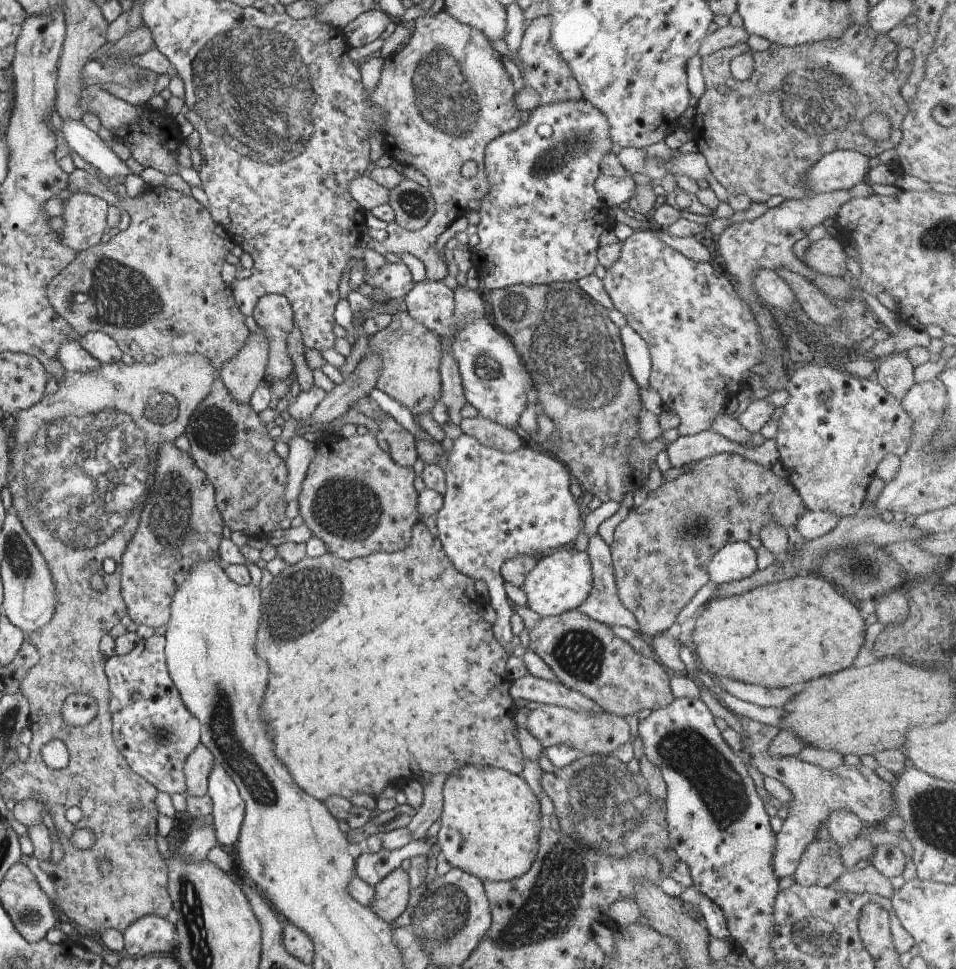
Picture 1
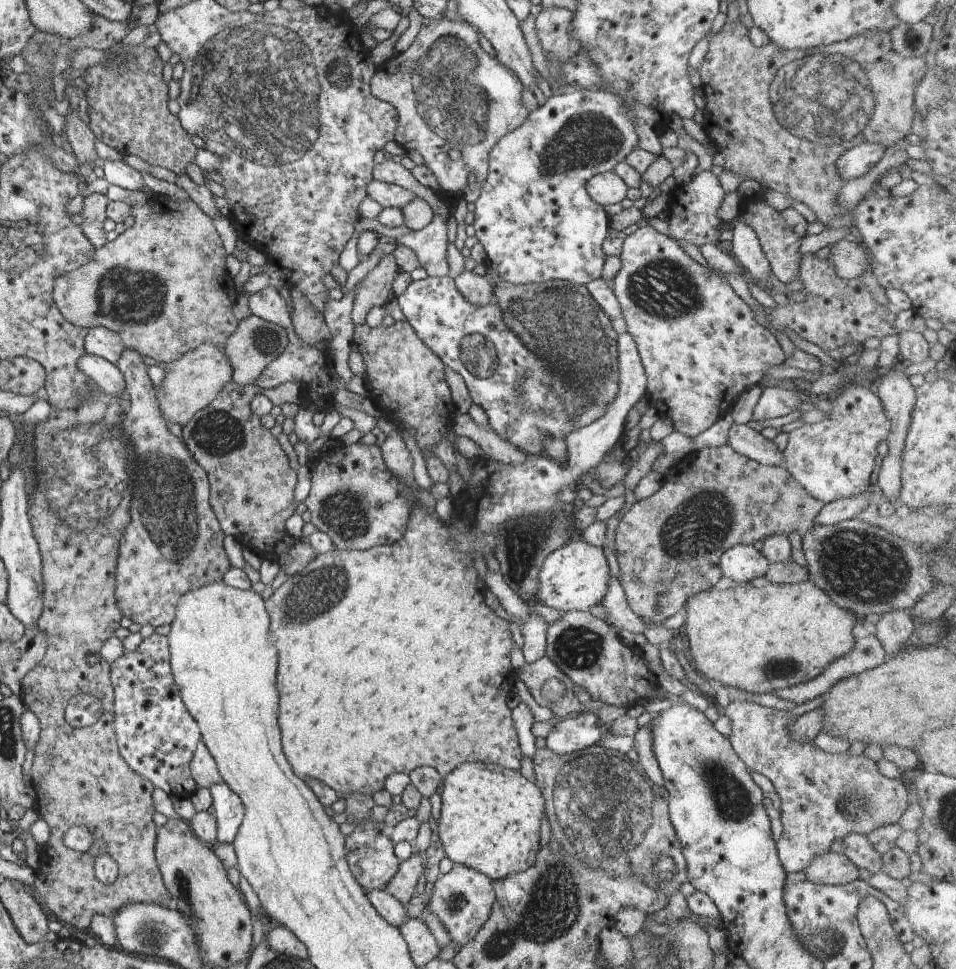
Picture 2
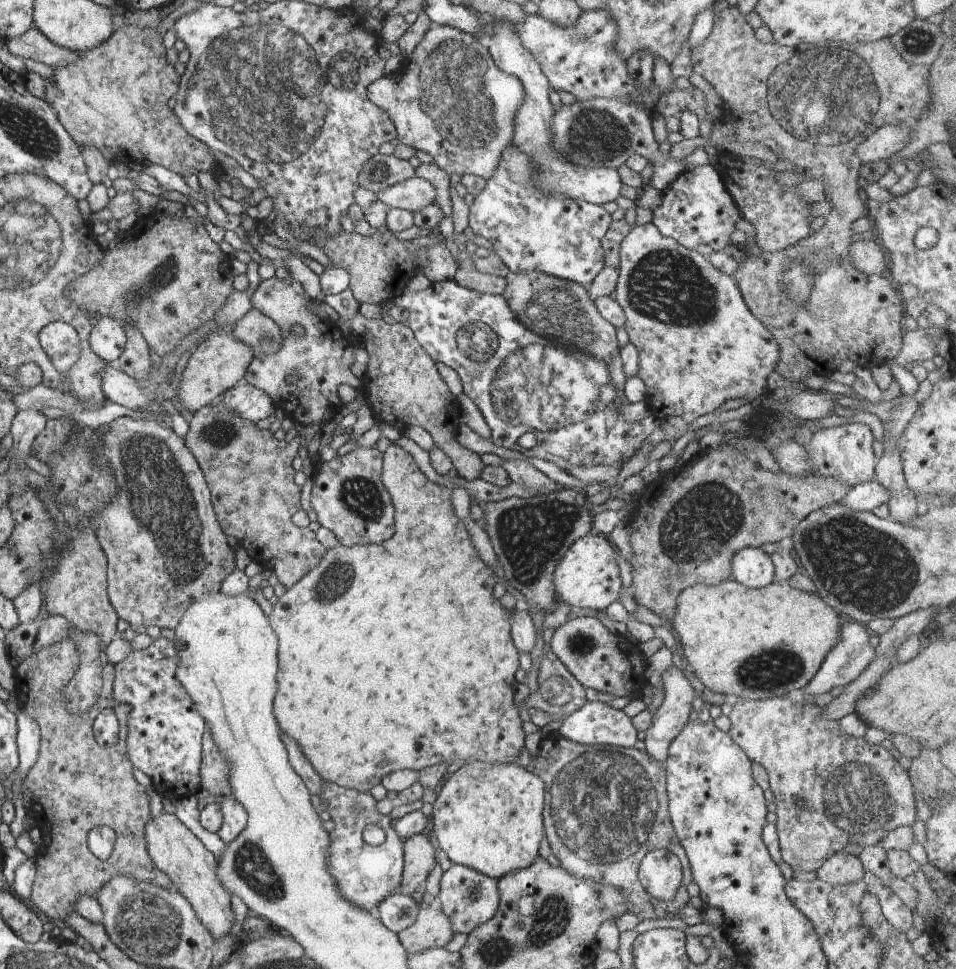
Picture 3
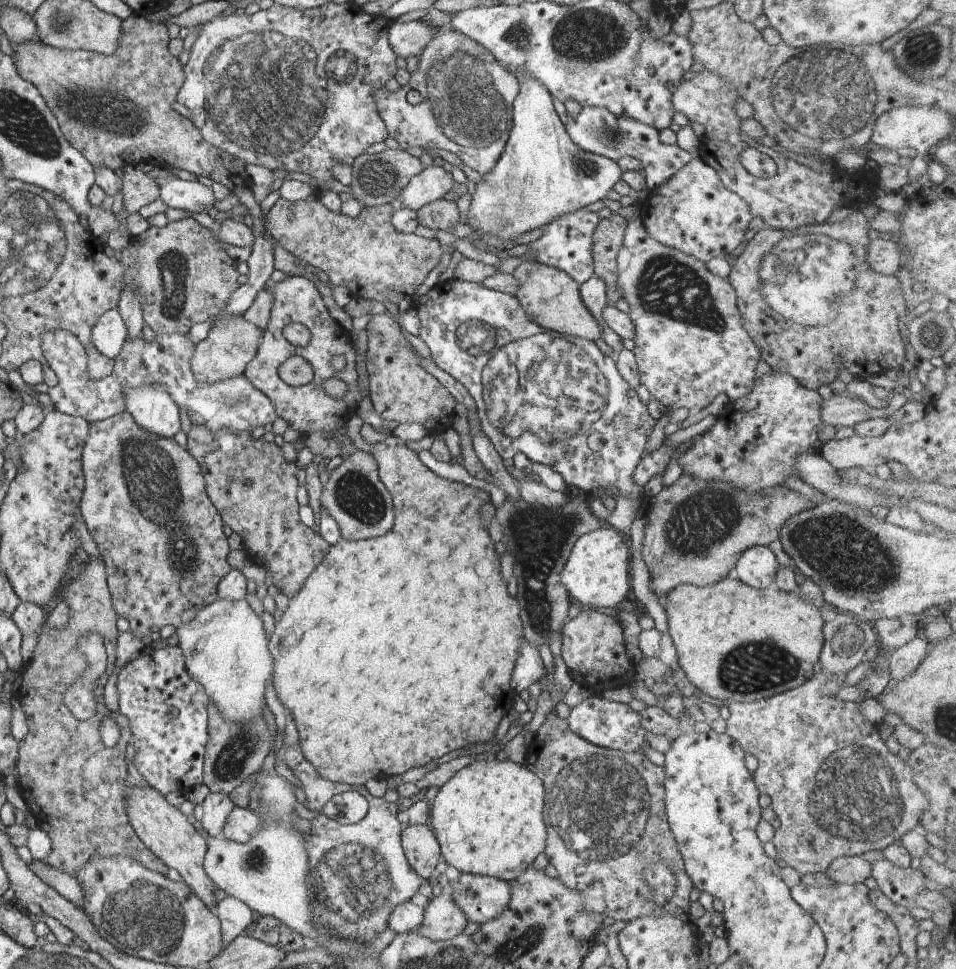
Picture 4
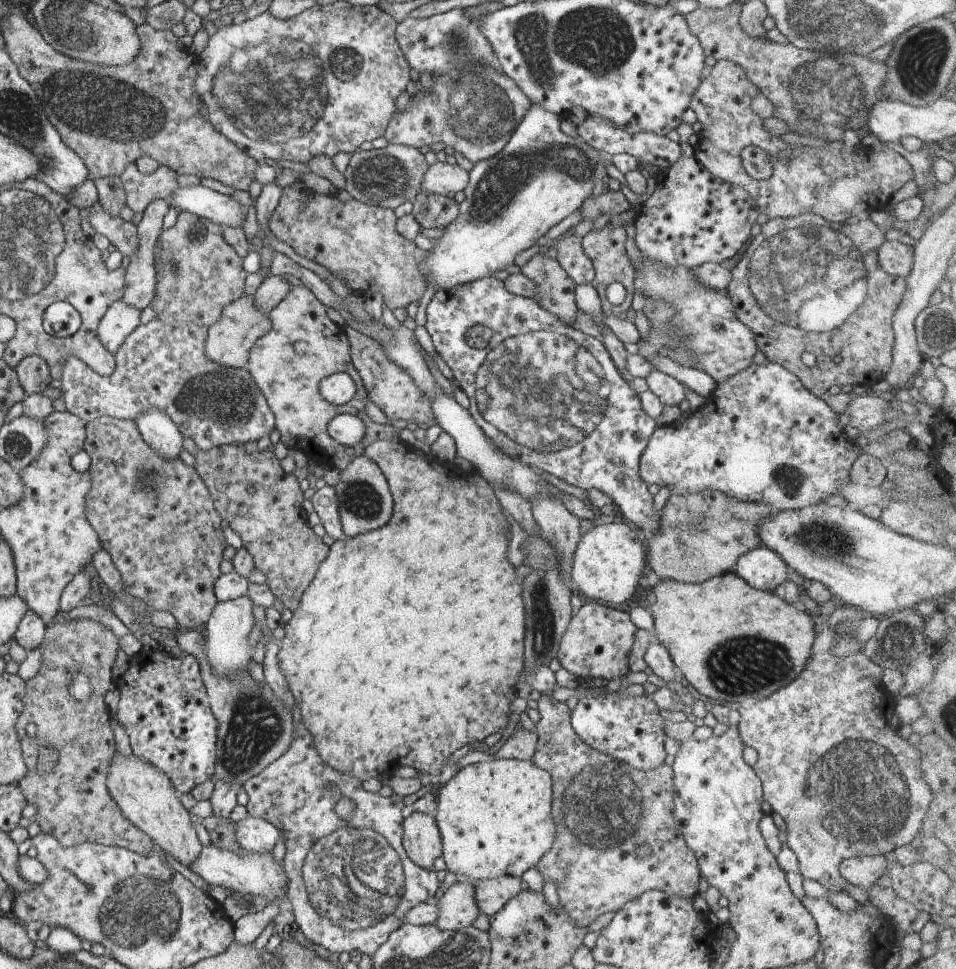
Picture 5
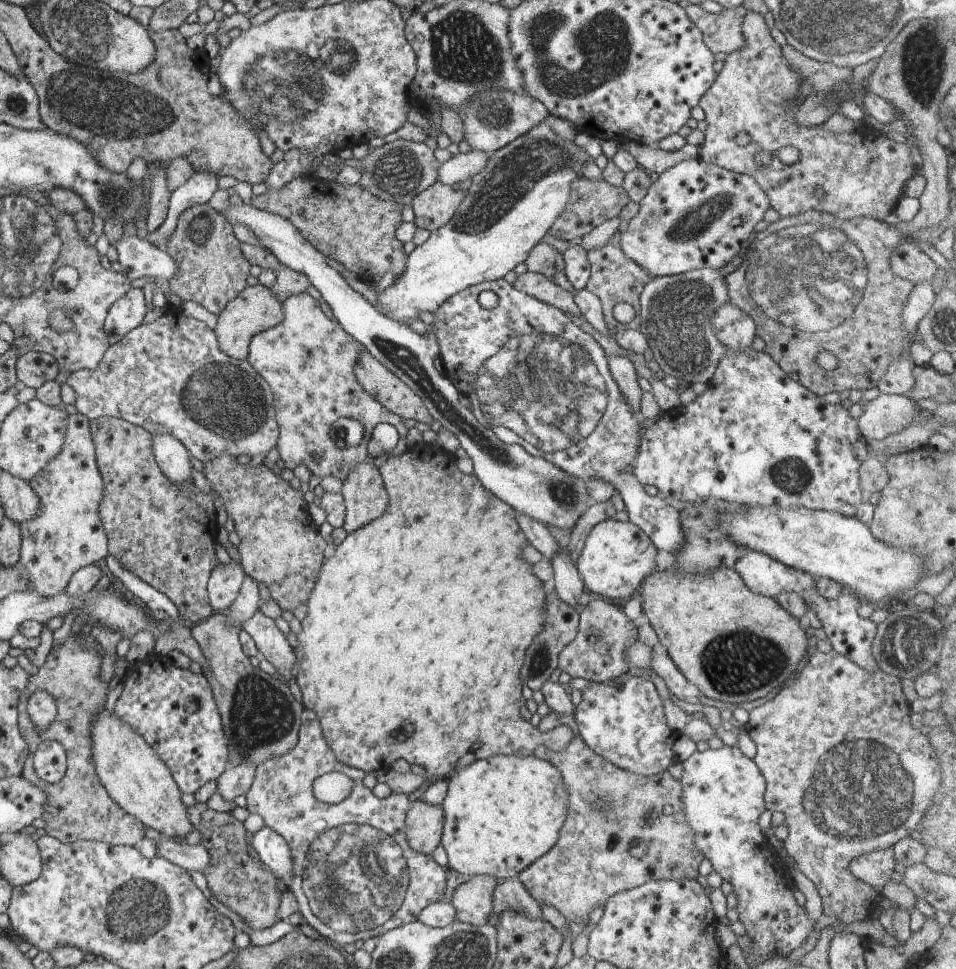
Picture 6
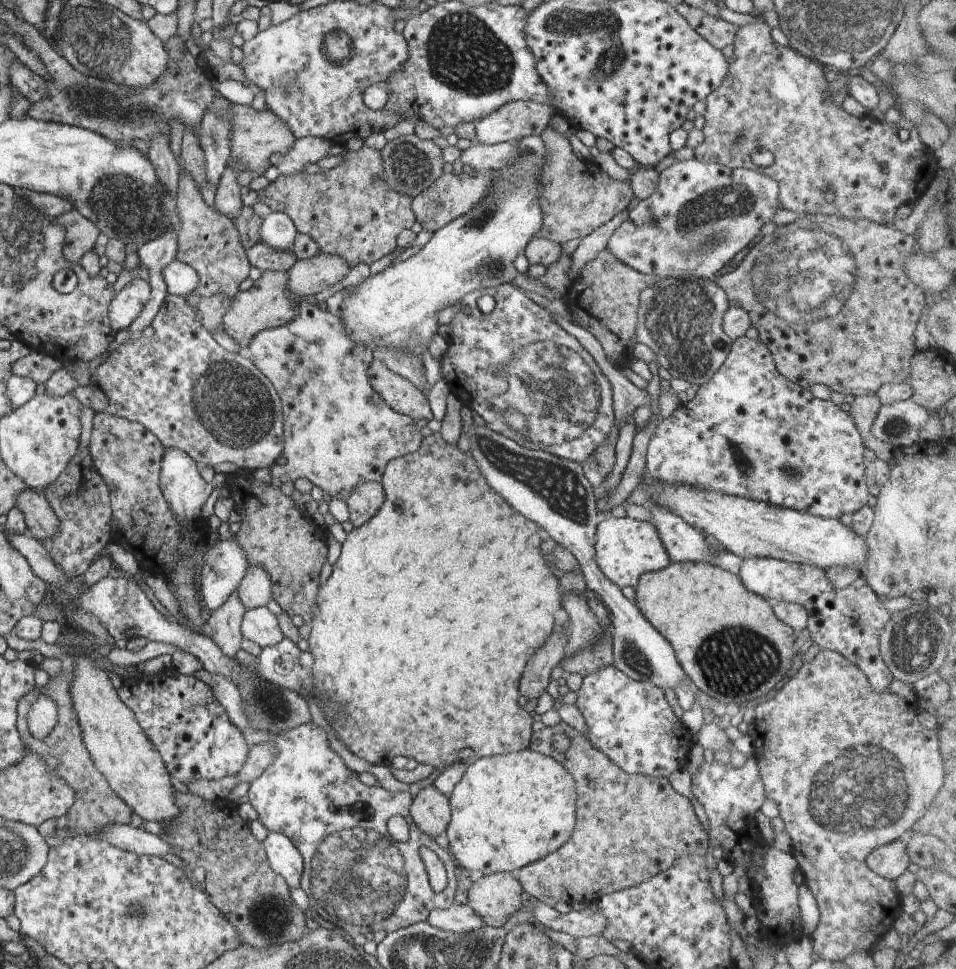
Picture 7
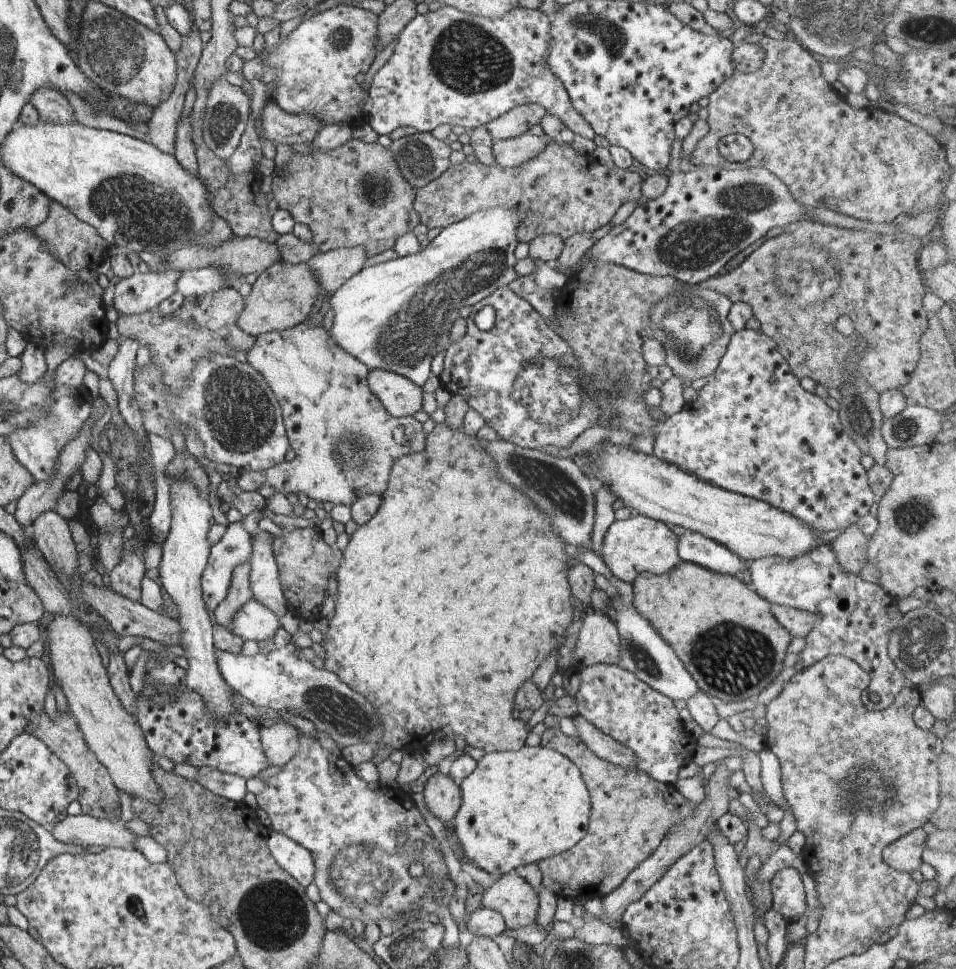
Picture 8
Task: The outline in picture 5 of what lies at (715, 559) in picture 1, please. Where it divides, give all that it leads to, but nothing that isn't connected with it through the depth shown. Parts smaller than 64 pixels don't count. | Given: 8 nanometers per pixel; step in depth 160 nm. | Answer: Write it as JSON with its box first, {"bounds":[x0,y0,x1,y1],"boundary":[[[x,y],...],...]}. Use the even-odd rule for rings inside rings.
{"bounds":[735,545,788,593],"boundary":[[[764,545],[740,556],[735,574],[751,588],[775,593],[776,588],[788,579],[788,567],[776,552]]]}

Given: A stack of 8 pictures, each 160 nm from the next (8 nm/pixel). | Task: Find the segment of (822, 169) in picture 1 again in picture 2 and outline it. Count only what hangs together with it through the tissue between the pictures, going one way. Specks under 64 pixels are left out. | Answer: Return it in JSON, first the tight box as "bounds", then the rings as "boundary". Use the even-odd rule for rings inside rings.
{"bounds":[836,142,887,184],"boundary":[[[865,142],[855,145],[854,148],[846,150],[838,160],[836,160],[836,170],[840,180],[844,184],[851,180],[868,178],[870,170],[875,168],[882,161],[887,148]]]}

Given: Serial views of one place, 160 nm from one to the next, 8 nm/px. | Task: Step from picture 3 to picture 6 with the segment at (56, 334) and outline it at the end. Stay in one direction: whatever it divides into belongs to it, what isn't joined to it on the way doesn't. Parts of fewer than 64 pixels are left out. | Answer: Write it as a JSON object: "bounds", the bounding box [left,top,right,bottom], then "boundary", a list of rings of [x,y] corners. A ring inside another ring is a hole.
{"bounds":[67,307,279,463],"boundary":[[[181,307],[170,308],[154,322],[141,324],[128,334],[125,334],[118,342],[112,345],[110,353],[106,354],[105,362],[100,368],[82,369],[70,374],[67,383],[74,388],[76,392],[75,406],[84,416],[90,420],[100,417],[114,417],[130,421],[132,424],[145,428],[147,431],[154,433],[166,433],[176,437],[190,451],[192,457],[200,462],[207,463],[215,458],[221,457],[223,454],[229,454],[236,457],[240,454],[247,454],[250,458],[260,456],[260,454],[268,454],[274,446],[277,446],[279,437],[279,424],[277,423],[276,407],[273,399],[271,386],[255,371],[255,368],[249,363],[249,360],[238,360],[228,356],[222,349],[219,348],[215,331],[208,328],[205,323],[198,321],[193,317],[186,316],[182,313]]]}

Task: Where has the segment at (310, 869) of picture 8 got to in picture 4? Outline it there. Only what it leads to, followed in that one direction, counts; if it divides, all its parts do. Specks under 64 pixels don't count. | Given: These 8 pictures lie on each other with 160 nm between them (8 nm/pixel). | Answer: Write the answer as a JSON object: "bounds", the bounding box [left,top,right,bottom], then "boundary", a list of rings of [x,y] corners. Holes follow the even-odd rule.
{"bounds":[222,807,263,843],"boundary":[[[234,807],[223,826],[222,836],[245,843],[263,826],[263,820],[249,809]]]}

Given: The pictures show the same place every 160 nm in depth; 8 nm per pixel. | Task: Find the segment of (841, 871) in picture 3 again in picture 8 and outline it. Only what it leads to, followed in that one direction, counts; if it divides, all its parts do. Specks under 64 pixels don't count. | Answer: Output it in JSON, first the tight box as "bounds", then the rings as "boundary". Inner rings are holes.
{"bounds":[883,827,927,873],"boundary":[[[922,827],[911,830],[886,846],[883,850],[884,862],[892,868],[909,873],[919,870],[926,838],[927,834]]]}

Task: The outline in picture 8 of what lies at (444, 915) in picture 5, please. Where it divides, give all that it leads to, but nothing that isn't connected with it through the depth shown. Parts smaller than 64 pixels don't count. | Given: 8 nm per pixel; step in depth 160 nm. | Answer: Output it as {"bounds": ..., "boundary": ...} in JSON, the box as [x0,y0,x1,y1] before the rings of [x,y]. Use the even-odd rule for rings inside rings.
{"bounds":[481,873,539,929],"boundary":[[[506,873],[483,895],[481,903],[498,911],[508,929],[532,928],[537,920],[539,898],[531,884],[518,873]]]}

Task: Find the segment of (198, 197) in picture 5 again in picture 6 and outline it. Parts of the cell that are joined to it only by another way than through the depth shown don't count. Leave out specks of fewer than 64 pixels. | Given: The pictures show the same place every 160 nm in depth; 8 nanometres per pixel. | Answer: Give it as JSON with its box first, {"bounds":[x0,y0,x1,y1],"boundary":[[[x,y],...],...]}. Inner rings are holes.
{"bounds":[222,204,593,532],"boundary":[[[232,204],[229,209],[222,213],[230,224],[244,224],[256,232],[261,246],[268,249],[284,267],[290,267],[304,273],[311,285],[321,294],[322,300],[328,303],[335,319],[342,328],[353,336],[366,350],[381,362],[390,372],[393,372],[402,382],[412,389],[424,402],[424,406],[430,411],[434,419],[440,422],[442,427],[449,428],[460,441],[461,447],[468,453],[473,462],[473,472],[482,486],[497,496],[502,502],[510,505],[517,513],[529,516],[547,527],[555,527],[561,531],[571,532],[578,519],[591,507],[593,501],[586,491],[586,482],[580,477],[575,477],[554,463],[540,456],[532,456],[520,445],[509,445],[502,442],[490,428],[484,427],[472,410],[460,403],[459,390],[448,380],[444,374],[436,369],[434,360],[439,357],[439,344],[434,334],[422,337],[412,331],[406,324],[399,323],[384,316],[375,306],[369,303],[360,293],[354,291],[336,270],[332,269],[324,261],[323,254],[318,251],[301,232],[287,219],[276,213],[256,209],[251,205]]]}

